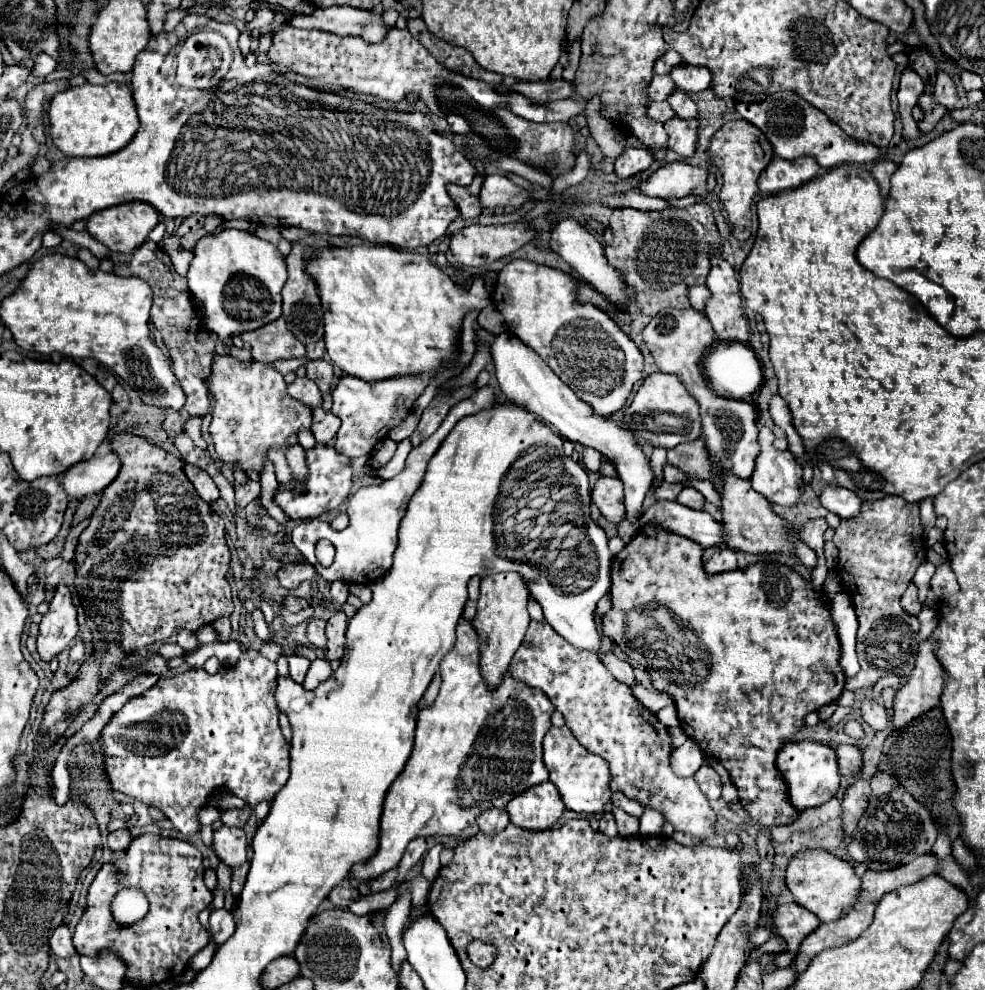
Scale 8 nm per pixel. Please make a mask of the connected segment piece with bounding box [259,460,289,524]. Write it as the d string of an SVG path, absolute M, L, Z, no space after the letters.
M267 460L265 462L263 470L260 477L260 484L261 484L261 493L260 499L262 504L267 509L268 513L279 522L279 524L283 524L283 522L287 522L289 518L283 514L283 510L274 503L274 496L279 488L279 483L277 482L276 475L275 475L275 468L272 462Z

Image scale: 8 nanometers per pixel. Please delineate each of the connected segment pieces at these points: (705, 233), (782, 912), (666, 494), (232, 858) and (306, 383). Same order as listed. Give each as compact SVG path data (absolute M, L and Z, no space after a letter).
M697 202L689 208L665 208L661 212L615 208L609 228L613 230L613 242L605 246L605 256L633 290L633 300L641 312L651 318L663 308L691 308L689 288L705 286L711 258L723 256L721 234L707 202Z
M795 902L777 906L777 910L773 914L773 926L777 928L779 936L783 936L789 944L788 952L771 955L777 968L784 968L791 964L803 938L807 934L811 934L813 930L817 930L819 924L821 922L817 922L817 918L809 910L803 910L803 906L795 904Z
M663 482L661 488L657 488L655 492L655 498L657 500L675 500L677 494L683 490L685 486L679 482L679 484L669 484L669 482Z
M223 826L213 832L213 850L229 868L239 868L247 862L247 838L243 828Z
M297 378L293 384L289 384L289 396L303 402L309 408L319 408L321 406L319 388L309 378Z

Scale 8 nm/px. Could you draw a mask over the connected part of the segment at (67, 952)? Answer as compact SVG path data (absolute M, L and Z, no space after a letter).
M61 924L61 926L53 932L49 944L51 944L53 954L59 956L59 958L71 958L71 956L77 954L77 950L75 950L75 946L73 946L73 934L71 934L71 930L69 930L67 924Z

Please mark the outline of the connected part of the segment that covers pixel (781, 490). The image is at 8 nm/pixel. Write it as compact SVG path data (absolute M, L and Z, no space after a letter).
M763 426L759 430L761 454L757 456L755 472L751 476L753 490L763 494L769 502L793 508L801 502L803 468L789 450L773 448L773 432Z

